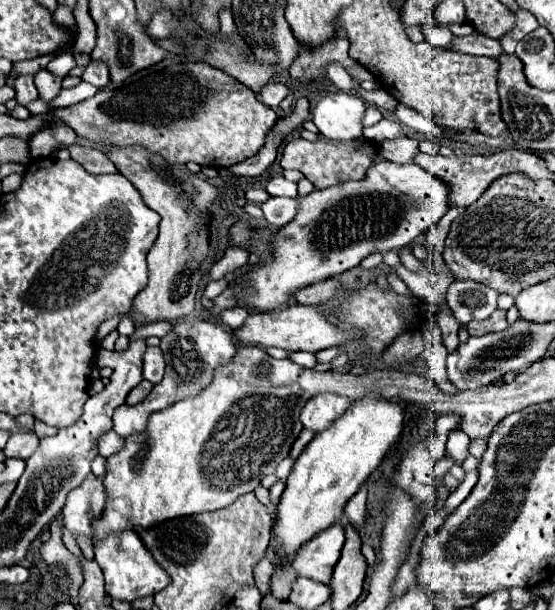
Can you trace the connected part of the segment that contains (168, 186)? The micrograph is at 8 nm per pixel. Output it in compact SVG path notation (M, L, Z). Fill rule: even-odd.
M106 147L106 155L140 191L144 203L162 217L160 235L148 253L148 285L132 301L128 317L136 327L154 321L180 321L194 311L202 265L210 255L210 205L216 199L218 189L208 181L202 181L198 175L166 163L160 155L150 153L144 147Z

